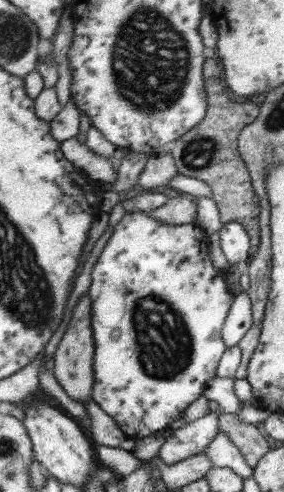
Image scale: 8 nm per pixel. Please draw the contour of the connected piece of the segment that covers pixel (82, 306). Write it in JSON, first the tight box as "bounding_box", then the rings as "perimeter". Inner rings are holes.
{"bounding_box":[53,293,97,404],"perimeter":[[[85,293],[74,306],[67,330],[53,355],[53,360],[55,361],[53,370],[59,383],[75,401],[83,404],[93,400],[95,387],[95,351],[97,351],[97,346],[95,346],[92,321],[93,310],[91,307],[91,296],[89,293]]]}

